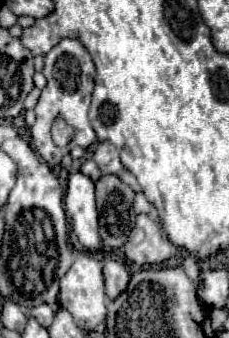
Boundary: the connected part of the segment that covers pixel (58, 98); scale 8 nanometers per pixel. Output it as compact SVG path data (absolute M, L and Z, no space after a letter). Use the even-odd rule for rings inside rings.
M62 39L56 47L50 49L50 53L46 55L44 61L44 71L42 71L48 79L48 85L42 89L40 101L34 107L36 113L36 123L30 129L32 135L32 145L34 149L42 155L42 159L50 165L58 165L62 161L62 157L66 153L70 153L72 147L80 145L80 147L90 147L92 143L96 143L96 133L88 121L88 109L90 109L90 97L94 91L94 63L90 53L86 51L86 47L78 41L78 39ZM62 117L70 127L74 127L76 135L72 139L72 143L68 147L56 147L52 137L50 137L50 127L52 123Z

